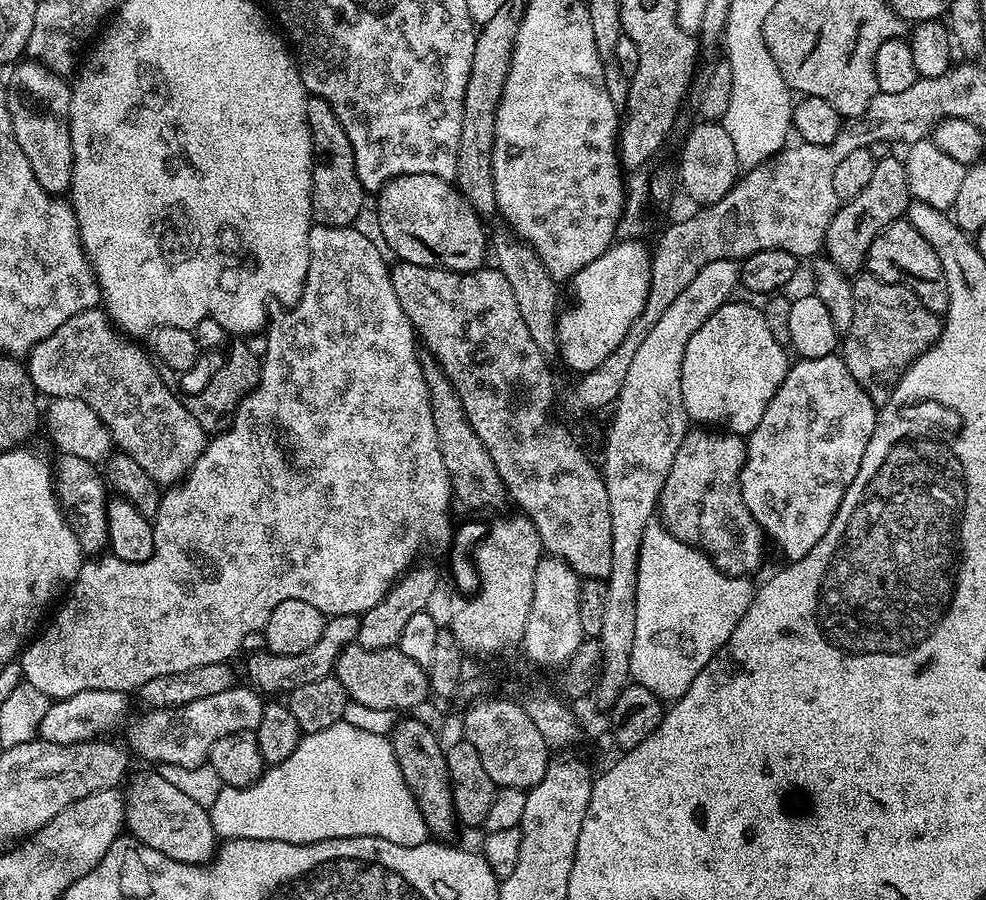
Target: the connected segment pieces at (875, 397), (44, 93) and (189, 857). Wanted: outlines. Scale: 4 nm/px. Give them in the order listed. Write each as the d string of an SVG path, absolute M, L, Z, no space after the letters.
M871 274L857 275L851 283L854 318L842 336L842 358L858 386L866 390L876 405L883 406L907 368L926 349L935 346L940 338L942 320L937 313L926 310L905 284L882 282Z
M31 58L17 63L9 72L12 73L6 87L14 138L18 138L22 154L26 154L34 178L38 178L38 186L53 194L67 193L72 186L72 139L68 125L72 89L69 81Z
M163 771L144 772L141 776L133 775L127 781L126 803L124 806L124 822L132 839L142 841L146 846L166 854L166 858L174 858L187 864L207 864L215 856L218 847L218 837L214 826L208 817L208 808L200 804L195 795L183 792L172 780L163 776Z

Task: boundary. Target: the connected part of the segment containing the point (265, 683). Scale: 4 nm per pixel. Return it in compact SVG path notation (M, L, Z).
M334 616L325 623L322 630L322 638L310 646L310 650L302 650L297 656L276 656L273 652L259 650L248 660L247 683L261 694L268 692L281 692L287 694L298 686L306 686L306 682L318 682L318 678L326 678L333 675L336 660L340 657L340 651L347 644L353 643L358 634L360 616Z

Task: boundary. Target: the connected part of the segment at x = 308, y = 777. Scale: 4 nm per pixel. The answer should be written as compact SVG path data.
M340 720L334 726L326 726L326 730L318 730L301 735L298 746L290 758L280 764L265 767L264 773L268 775L268 784L276 784L276 832L284 832L284 838L276 836L274 842L294 842L295 844L313 844L334 838L350 838L351 836L381 836L386 842L394 842L398 846L418 846L429 839L430 833L422 814L418 810L416 800L410 794L406 782L402 778L402 770L398 770L398 762L394 758L392 741L387 735L370 734L369 731L360 730L350 726L345 720Z

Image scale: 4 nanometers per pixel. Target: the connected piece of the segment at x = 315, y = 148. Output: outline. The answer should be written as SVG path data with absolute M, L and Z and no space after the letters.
M309 95L306 106L308 125L312 135L312 218L316 224L335 228L355 225L358 214L366 207L366 193L362 182L358 182L354 150L346 130L338 122L334 110L320 97Z

